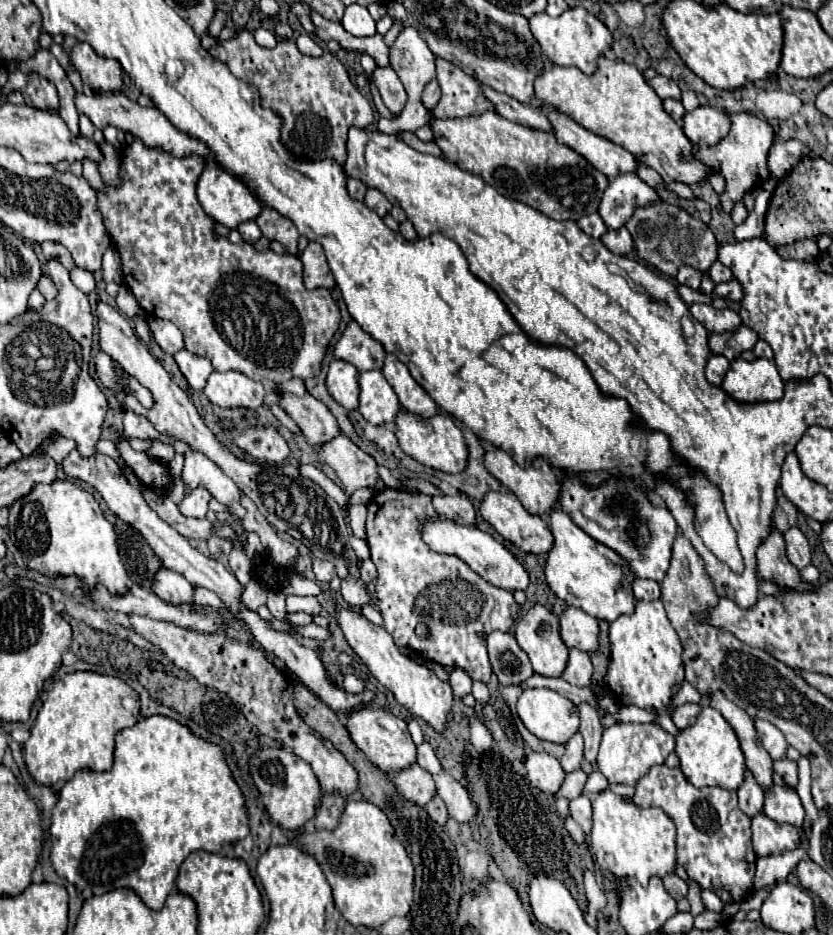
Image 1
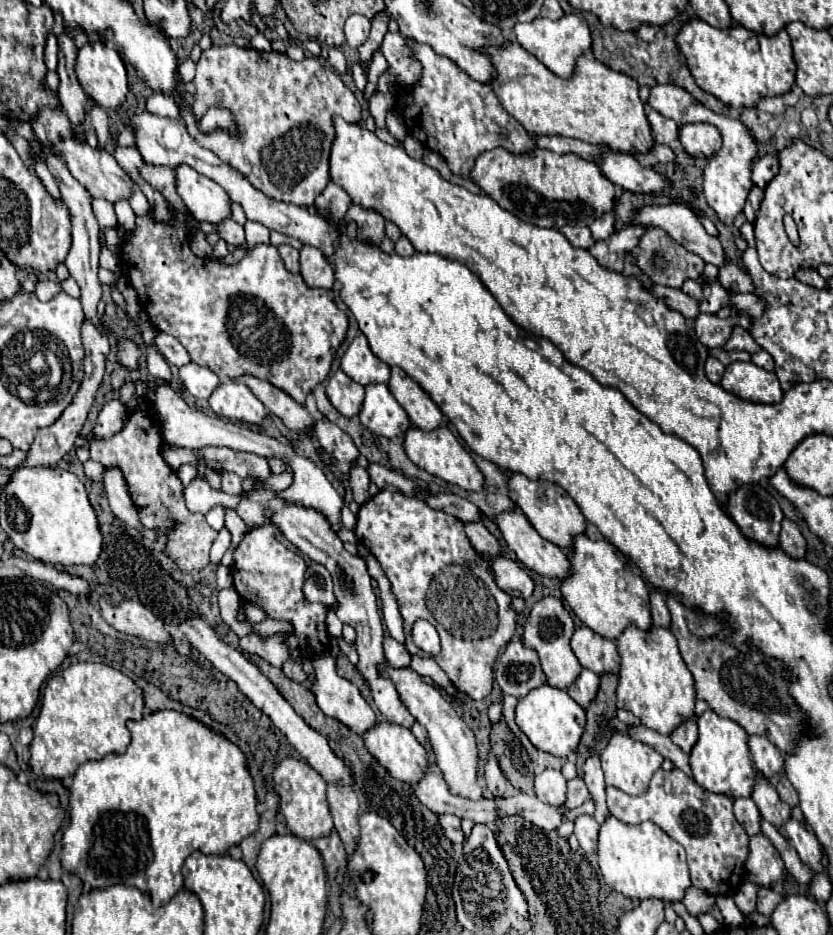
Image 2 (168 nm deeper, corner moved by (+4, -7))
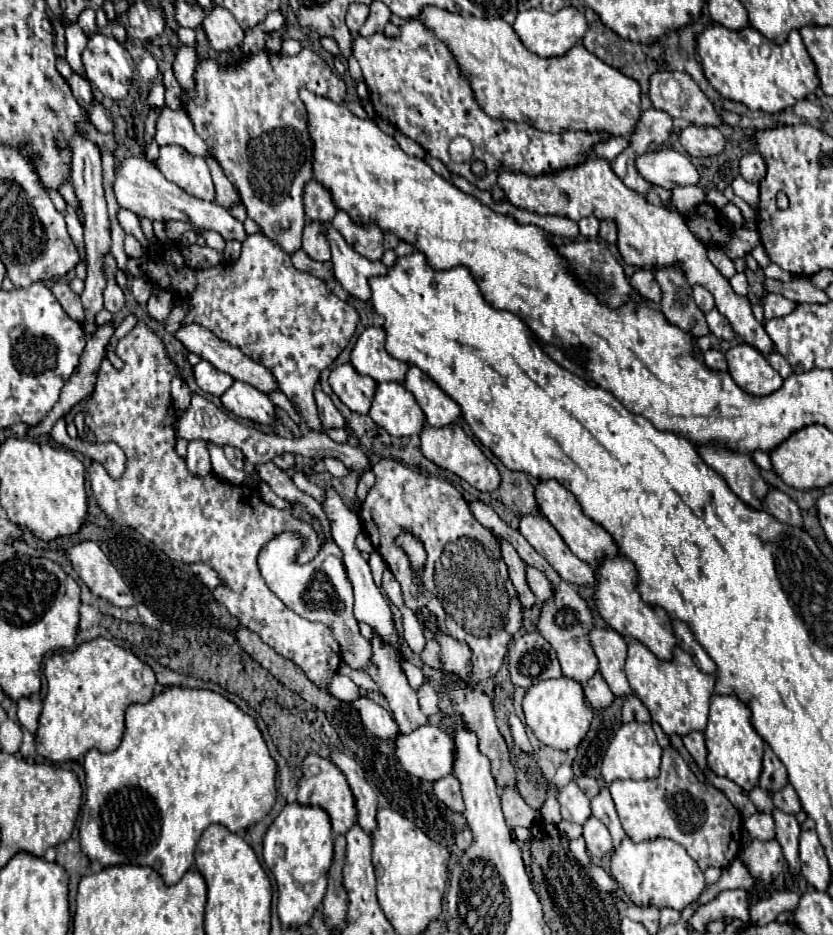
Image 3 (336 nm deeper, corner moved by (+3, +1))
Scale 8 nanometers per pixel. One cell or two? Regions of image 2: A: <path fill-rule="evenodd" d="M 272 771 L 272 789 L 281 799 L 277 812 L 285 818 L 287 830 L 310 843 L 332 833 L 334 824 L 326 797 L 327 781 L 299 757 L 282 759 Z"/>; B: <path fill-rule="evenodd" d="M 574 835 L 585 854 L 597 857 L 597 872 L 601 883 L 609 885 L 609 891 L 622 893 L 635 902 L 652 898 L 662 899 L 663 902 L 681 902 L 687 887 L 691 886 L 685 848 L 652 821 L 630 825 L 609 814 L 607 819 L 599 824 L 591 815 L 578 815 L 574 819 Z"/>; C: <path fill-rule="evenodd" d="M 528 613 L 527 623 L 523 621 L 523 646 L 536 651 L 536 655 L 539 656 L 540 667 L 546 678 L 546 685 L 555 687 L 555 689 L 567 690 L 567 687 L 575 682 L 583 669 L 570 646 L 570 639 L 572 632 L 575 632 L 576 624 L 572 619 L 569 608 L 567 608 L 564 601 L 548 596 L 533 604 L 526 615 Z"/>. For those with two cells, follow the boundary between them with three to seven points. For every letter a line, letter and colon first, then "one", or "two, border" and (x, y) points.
A: one
B: two, border (600, 824), (597, 831), (594, 855)
C: one

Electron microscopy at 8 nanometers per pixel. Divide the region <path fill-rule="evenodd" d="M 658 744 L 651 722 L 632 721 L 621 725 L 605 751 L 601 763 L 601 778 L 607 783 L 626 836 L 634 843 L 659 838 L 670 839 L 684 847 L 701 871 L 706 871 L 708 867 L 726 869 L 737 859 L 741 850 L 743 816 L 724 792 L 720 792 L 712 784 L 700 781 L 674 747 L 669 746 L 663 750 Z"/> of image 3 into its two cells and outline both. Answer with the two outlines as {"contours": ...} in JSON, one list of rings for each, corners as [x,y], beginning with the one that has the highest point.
{"contours":[[[[632,721],[623,723],[612,736],[601,763],[601,778],[607,783],[618,780],[652,779],[660,775],[663,749],[658,745],[651,722]]],[[[674,747],[663,750],[657,777],[639,781],[618,780],[607,786],[622,828],[634,843],[670,839],[684,847],[703,872],[708,867],[724,870],[739,856],[743,816],[724,792],[700,781]]]]}

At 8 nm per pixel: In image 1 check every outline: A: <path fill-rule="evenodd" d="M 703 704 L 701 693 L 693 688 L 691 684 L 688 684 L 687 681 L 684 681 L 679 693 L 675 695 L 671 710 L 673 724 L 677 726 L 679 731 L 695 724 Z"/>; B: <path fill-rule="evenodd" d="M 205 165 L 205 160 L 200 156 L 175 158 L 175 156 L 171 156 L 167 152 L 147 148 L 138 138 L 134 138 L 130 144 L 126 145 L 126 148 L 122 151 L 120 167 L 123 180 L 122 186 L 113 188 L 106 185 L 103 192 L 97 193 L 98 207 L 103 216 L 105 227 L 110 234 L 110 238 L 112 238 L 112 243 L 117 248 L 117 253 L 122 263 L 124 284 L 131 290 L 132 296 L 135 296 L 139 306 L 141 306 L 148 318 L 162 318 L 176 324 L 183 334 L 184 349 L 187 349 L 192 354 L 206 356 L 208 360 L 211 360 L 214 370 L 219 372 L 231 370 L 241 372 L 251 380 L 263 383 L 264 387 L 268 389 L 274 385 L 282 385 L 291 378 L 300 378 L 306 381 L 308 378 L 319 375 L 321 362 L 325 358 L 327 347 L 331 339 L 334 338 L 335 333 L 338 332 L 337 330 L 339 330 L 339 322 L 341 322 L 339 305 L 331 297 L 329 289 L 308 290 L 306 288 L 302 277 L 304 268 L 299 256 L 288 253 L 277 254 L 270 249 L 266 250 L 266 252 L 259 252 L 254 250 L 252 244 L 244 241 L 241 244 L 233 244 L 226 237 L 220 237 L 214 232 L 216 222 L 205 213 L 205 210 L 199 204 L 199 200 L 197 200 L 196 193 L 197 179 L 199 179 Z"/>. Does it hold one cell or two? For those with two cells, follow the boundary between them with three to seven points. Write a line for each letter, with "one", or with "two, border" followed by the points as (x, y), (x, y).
A: two, border (702, 705), (687, 702), (673, 707)
B: one

